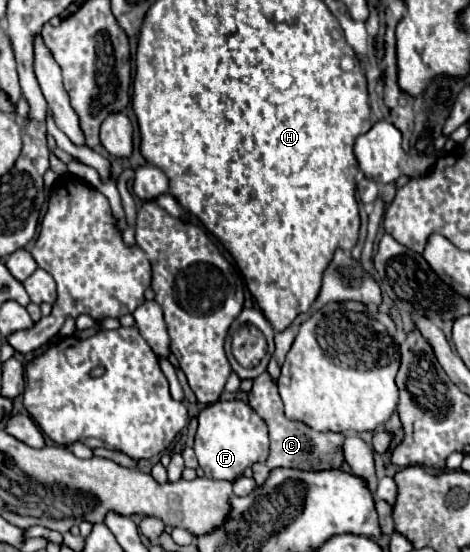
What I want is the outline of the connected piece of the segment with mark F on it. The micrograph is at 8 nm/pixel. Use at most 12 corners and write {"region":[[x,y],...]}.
{"region":[[243,401],[199,413],[207,479],[235,481],[269,453],[265,421]]}

